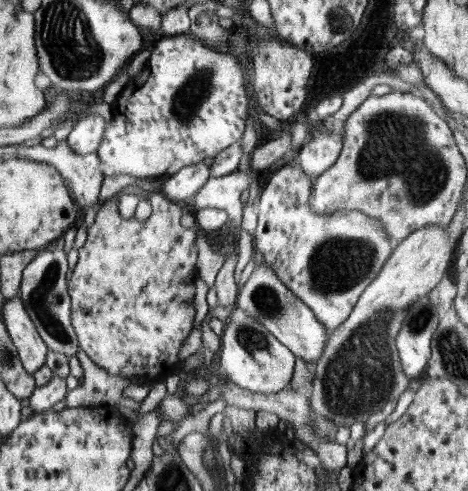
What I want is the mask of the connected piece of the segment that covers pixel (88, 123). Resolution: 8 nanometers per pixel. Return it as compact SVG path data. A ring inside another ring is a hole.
M91 115L78 119L73 129L65 139L68 146L84 156L98 149L98 145L102 143L102 135L106 133L106 120L102 116Z

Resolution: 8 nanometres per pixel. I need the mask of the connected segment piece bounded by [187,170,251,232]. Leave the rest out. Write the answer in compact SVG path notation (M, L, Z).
M240 171L209 178L198 194L187 202L192 205L195 212L203 208L219 208L226 211L228 218L232 220L232 229L236 232L241 227L243 206L239 203L239 196L249 188L250 179Z

